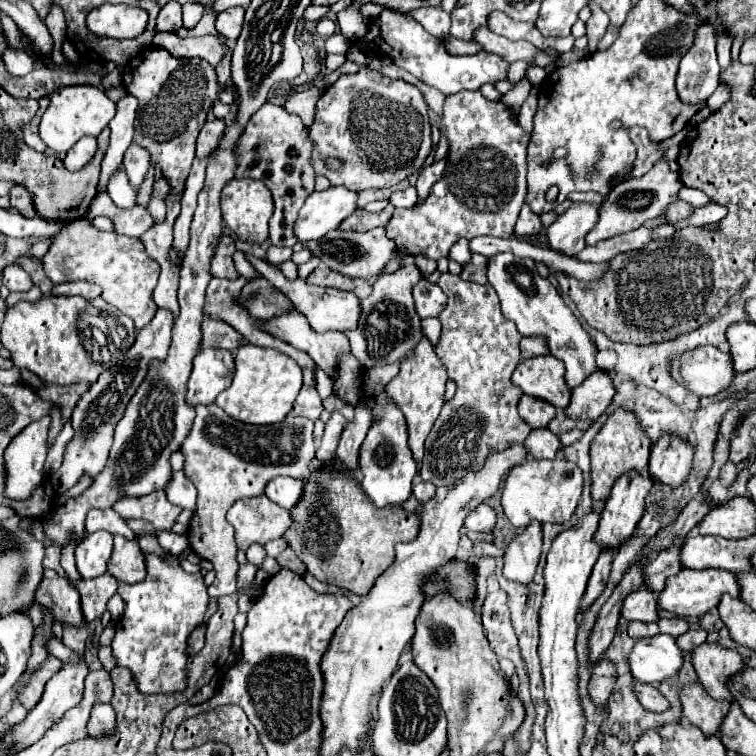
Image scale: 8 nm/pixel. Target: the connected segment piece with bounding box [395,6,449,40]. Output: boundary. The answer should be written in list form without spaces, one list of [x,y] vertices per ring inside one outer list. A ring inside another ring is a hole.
[[[439,6],[437,8],[419,8],[419,10],[411,10],[411,12],[399,12],[399,10],[395,10],[395,12],[405,18],[417,20],[437,38],[441,38],[441,36],[443,36],[443,40],[449,38],[449,14],[441,12]]]

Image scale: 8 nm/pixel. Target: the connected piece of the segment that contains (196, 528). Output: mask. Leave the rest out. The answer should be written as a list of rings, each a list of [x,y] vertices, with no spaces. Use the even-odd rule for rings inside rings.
[[[217,404],[195,410],[197,416],[189,432],[189,440],[185,440],[181,446],[185,456],[183,472],[199,492],[197,512],[191,518],[187,538],[193,552],[213,564],[217,576],[209,586],[209,596],[219,598],[237,592],[239,562],[233,526],[225,522],[227,510],[239,498],[261,496],[269,480],[277,476],[309,480],[311,462],[315,458],[313,420],[289,414],[283,422],[273,426],[251,426],[227,416]]]

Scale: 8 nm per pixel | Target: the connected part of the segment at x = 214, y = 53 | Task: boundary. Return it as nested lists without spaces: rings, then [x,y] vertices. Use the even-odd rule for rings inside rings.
[[[157,32],[153,46],[167,48],[177,58],[201,58],[213,68],[227,56],[229,40],[221,34],[207,34],[195,38],[177,38],[173,32]]]

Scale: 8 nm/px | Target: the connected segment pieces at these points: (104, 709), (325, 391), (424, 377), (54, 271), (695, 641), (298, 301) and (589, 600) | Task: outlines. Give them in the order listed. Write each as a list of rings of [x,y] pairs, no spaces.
[[[95,704],[91,718],[87,722],[87,738],[103,740],[107,736],[113,736],[115,730],[117,730],[115,710],[109,704]]]
[[[317,368],[317,392],[323,400],[333,394],[333,382],[321,368]]]
[[[421,340],[417,344],[417,348],[413,350],[413,354],[401,364],[399,374],[385,386],[387,396],[393,400],[393,404],[403,412],[405,420],[407,420],[407,432],[409,432],[409,448],[413,452],[415,462],[423,460],[423,444],[445,404],[445,382],[447,382],[447,374],[445,374],[445,366],[441,364],[441,360],[437,360],[437,354],[433,350],[433,346],[429,344],[429,340]]]
[[[73,220],[53,238],[49,252],[43,256],[43,268],[53,284],[75,280],[97,284],[103,290],[101,298],[127,314],[137,328],[143,328],[157,312],[153,291],[161,269],[145,252],[145,246],[139,238],[101,232],[93,228],[89,220]]]
[[[697,626],[697,628],[691,628],[689,632],[681,634],[681,636],[677,638],[677,644],[681,646],[683,652],[693,652],[697,646],[705,644],[705,640],[707,640],[707,632]]]
[[[245,254],[245,258],[253,264],[253,268],[263,276],[267,278],[271,284],[275,284],[277,288],[281,288],[281,292],[285,292],[289,296],[289,300],[293,300],[295,308],[307,316],[309,324],[317,330],[317,332],[329,332],[329,330],[353,330],[357,328],[359,324],[359,318],[361,318],[361,302],[359,298],[353,294],[353,292],[345,292],[345,290],[337,290],[337,288],[321,288],[321,286],[309,286],[305,280],[295,280],[295,282],[289,282],[279,270],[271,268],[265,260],[259,260],[251,254]]]
[[[603,550],[593,572],[591,572],[591,580],[587,584],[587,592],[583,596],[583,602],[581,602],[581,610],[587,612],[589,606],[593,604],[593,600],[597,600],[603,590],[605,590],[605,584],[607,584],[607,578],[609,578],[609,570],[611,570],[611,558],[613,558],[613,550]]]

